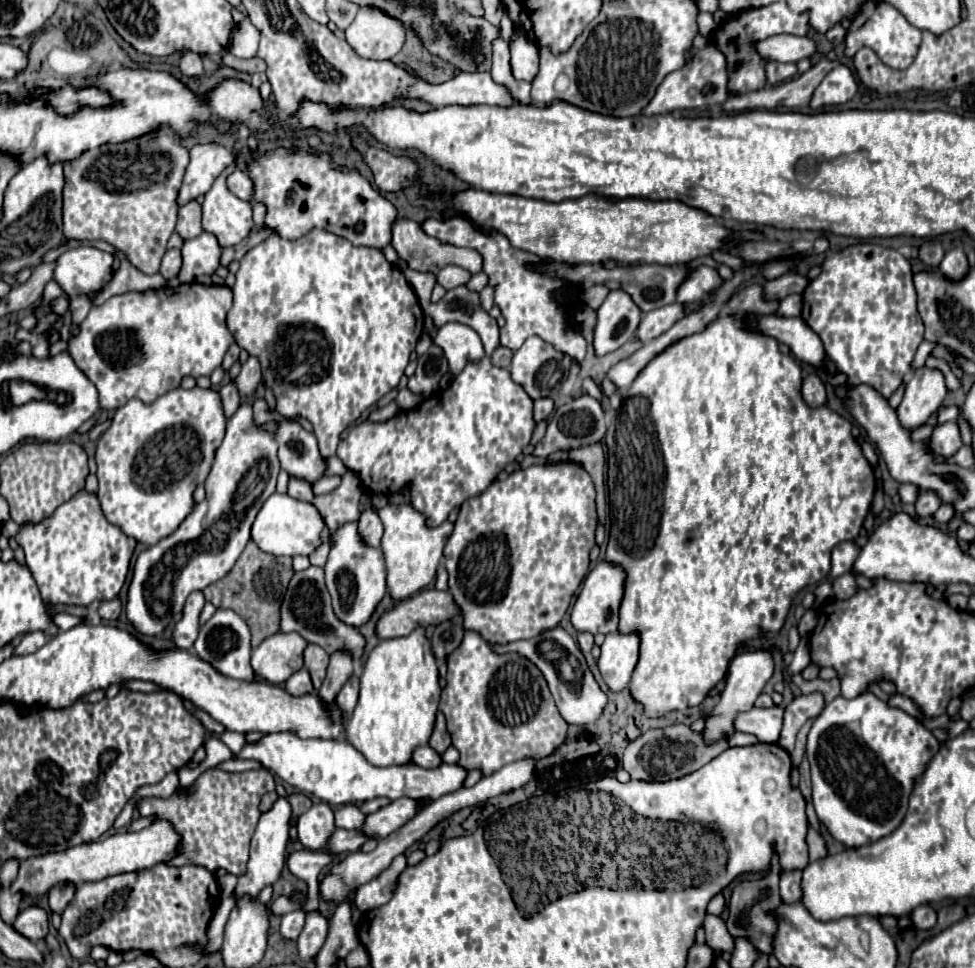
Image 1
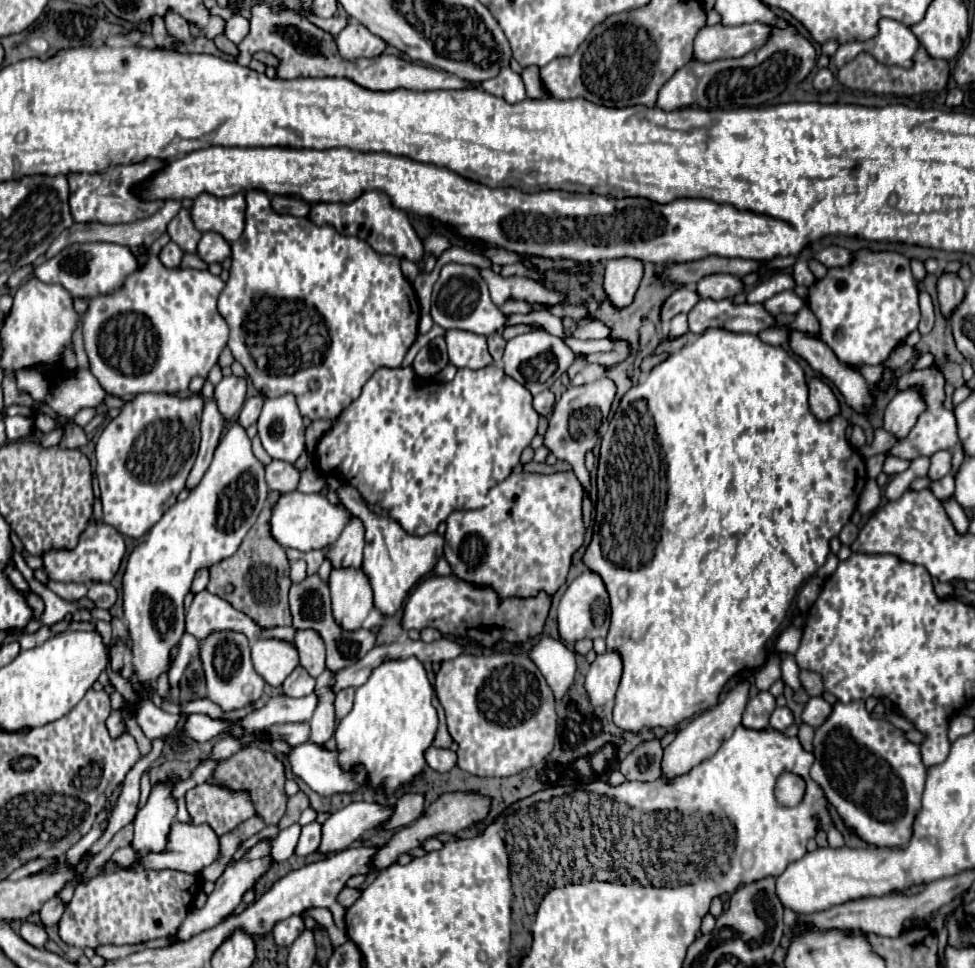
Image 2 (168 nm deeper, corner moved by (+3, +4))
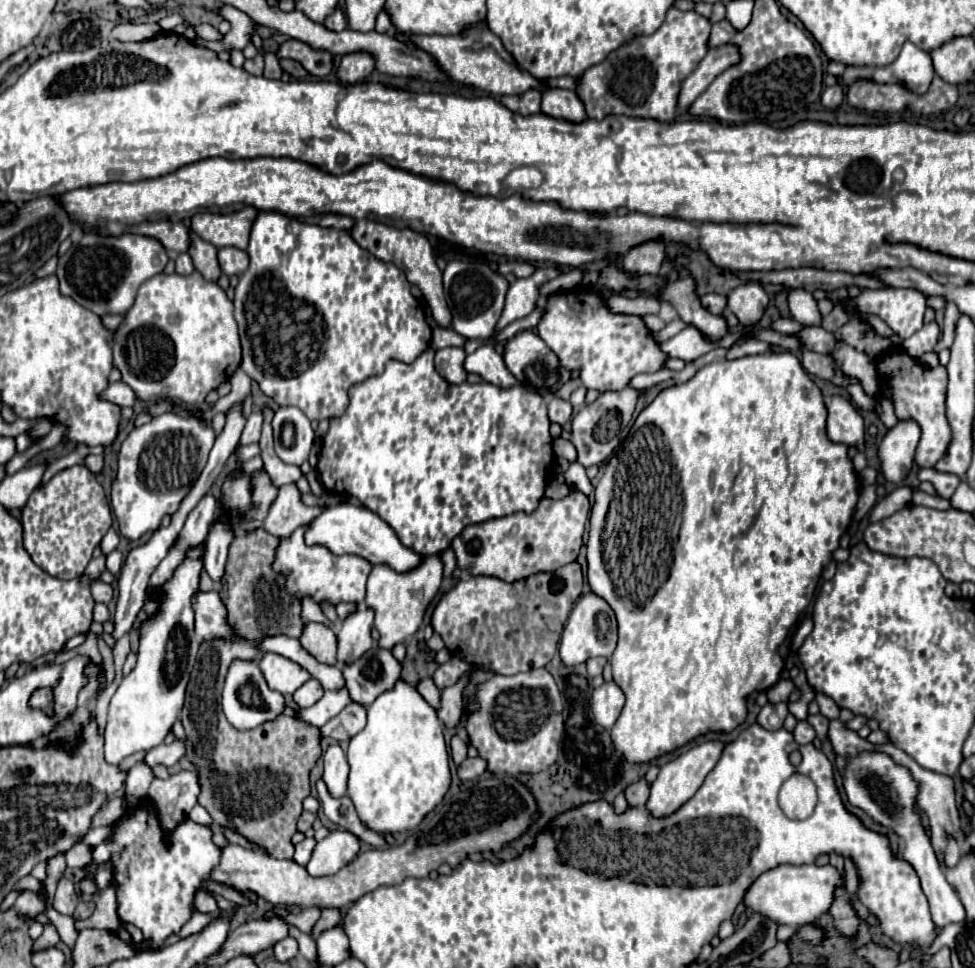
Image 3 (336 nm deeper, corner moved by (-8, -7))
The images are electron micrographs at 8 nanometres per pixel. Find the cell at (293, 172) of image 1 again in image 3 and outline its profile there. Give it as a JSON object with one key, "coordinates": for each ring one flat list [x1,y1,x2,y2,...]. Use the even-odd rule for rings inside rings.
{"coordinates":[[357,220,353,230,351,230,351,236,353,236,353,240,357,240,357,244,361,248,369,250,379,260,391,262,399,270,403,270,407,280,421,288,421,292,423,292,423,296,425,296,425,300,427,300,427,304,429,304,429,308,433,312,433,320,437,322,437,326,451,328,453,316,451,316,451,312,447,308,447,302,445,302,445,296,443,296,441,270,437,268,431,244,429,244,429,240,423,234,413,232,409,228,403,228,403,230,401,228,393,228,393,226,387,226,387,224,381,224,381,222,373,222,373,220]]}

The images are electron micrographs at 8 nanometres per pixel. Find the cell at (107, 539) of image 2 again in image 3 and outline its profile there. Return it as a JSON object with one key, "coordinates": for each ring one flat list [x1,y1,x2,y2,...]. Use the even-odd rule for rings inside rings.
{"coordinates":[[113,550,109,556,107,556,107,570,111,574,117,574,121,570,121,564,123,564,123,556,119,550]]}

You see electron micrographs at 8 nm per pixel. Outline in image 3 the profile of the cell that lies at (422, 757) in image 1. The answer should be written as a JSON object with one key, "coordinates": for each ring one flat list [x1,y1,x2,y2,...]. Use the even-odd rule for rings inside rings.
{"coordinates":[[467,758,459,766,459,778,461,780,473,780,473,778,481,776,485,770,487,770,487,762,483,758]]}

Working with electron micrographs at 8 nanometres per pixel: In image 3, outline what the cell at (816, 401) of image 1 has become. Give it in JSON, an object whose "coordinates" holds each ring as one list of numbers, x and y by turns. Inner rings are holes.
{"coordinates":[[833,396,827,416,827,434,831,442,865,450,865,426,859,412,843,396]]}

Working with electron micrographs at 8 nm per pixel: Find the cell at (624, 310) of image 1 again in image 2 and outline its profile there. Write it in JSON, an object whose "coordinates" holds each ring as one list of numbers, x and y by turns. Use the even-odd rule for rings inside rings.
{"coordinates":[[630,257,608,261,606,273,604,273,604,291,606,291,606,299,612,303,612,307,624,309,624,307,632,305,640,279,642,279,640,261,634,261]]}

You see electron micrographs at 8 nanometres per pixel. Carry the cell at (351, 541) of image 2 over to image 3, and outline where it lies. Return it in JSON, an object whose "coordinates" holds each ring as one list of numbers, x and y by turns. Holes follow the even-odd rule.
{"coordinates":[[299,526,289,538,279,538,279,546,275,550,275,560,271,568,285,578,285,590,297,600,313,598,317,604,331,602,333,606,337,606,339,602,355,602,355,604,363,602,365,582,373,568,371,562,353,554,337,556,327,546,321,544,307,546,303,538,305,530,307,526]]}

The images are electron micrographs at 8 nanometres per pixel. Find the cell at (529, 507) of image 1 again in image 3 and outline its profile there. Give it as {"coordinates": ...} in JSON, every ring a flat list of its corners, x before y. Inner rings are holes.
{"coordinates":[[573,490,563,500,543,498,537,512,533,514,511,514,507,518,493,518,479,524,469,524,463,532,451,542,451,548,457,556,457,566,461,570,469,568,473,576,487,574,497,576,505,582,521,580,537,572,551,572,569,560,575,560,583,544,585,522,589,520,591,502,589,498]]}

